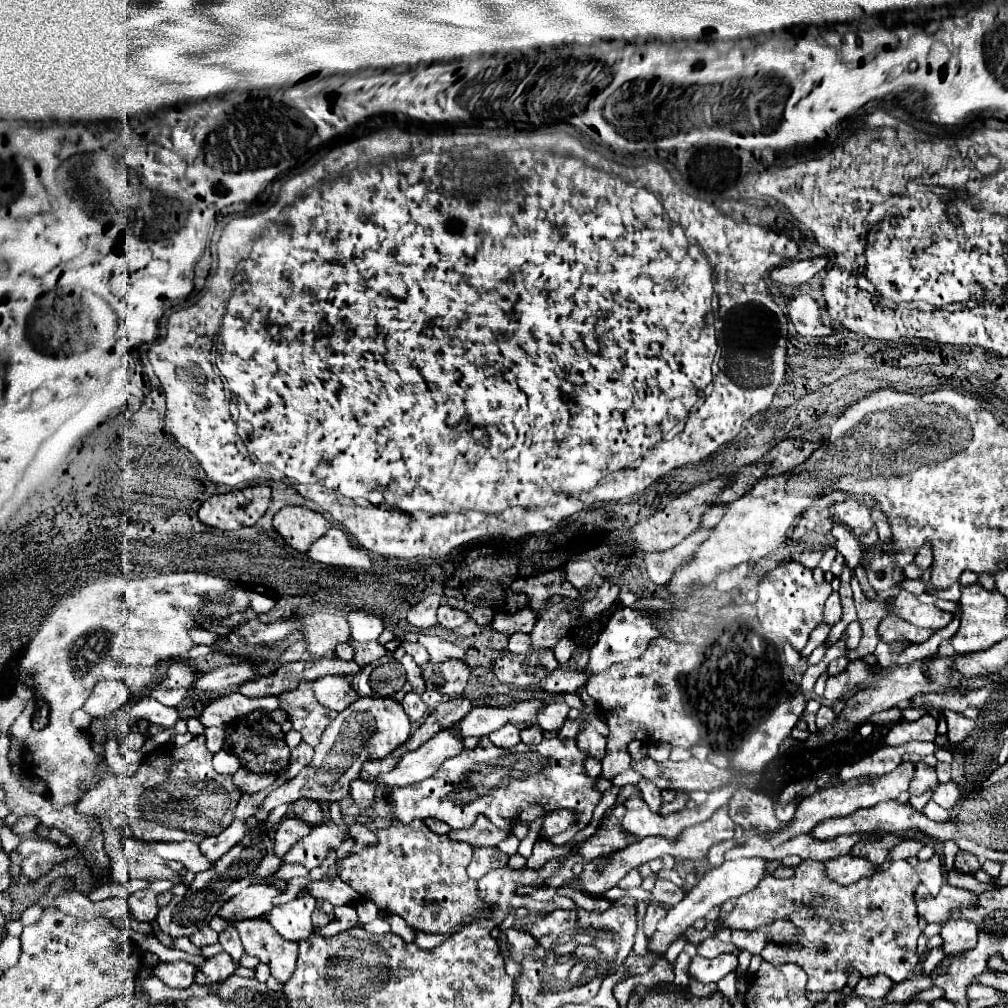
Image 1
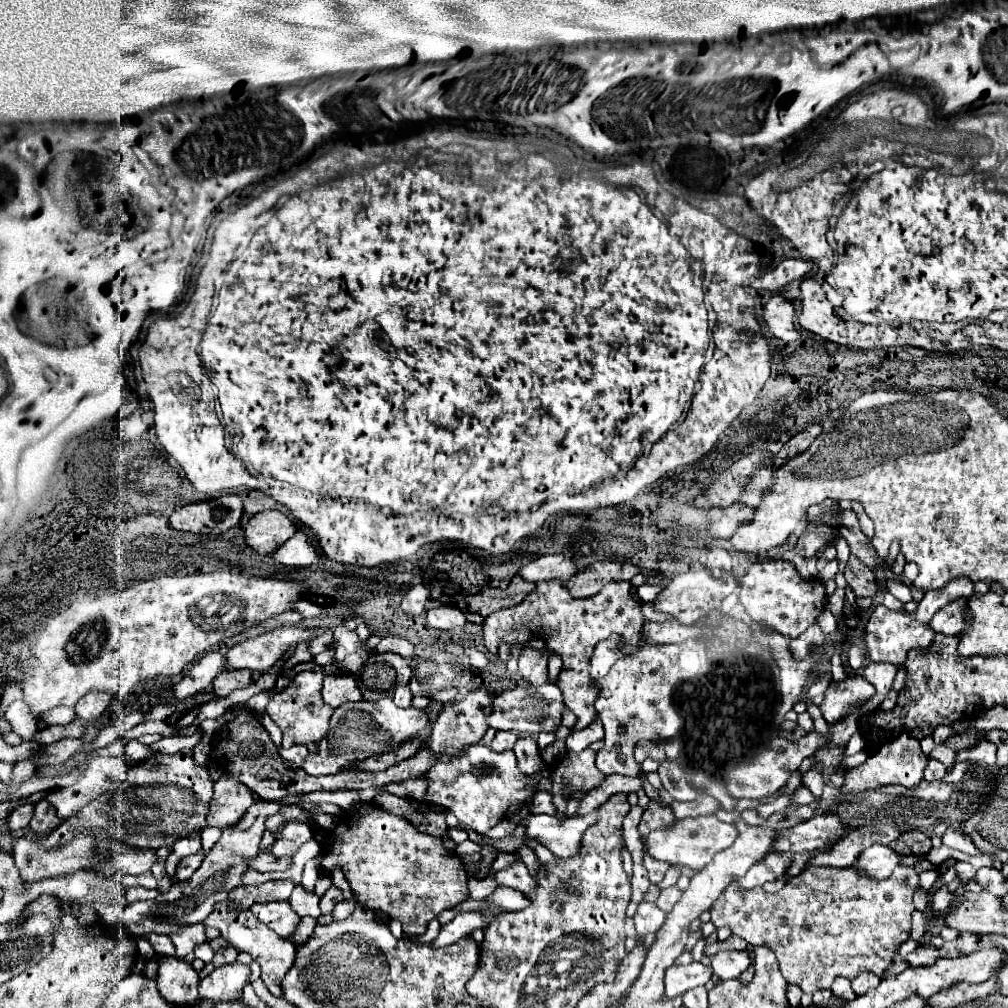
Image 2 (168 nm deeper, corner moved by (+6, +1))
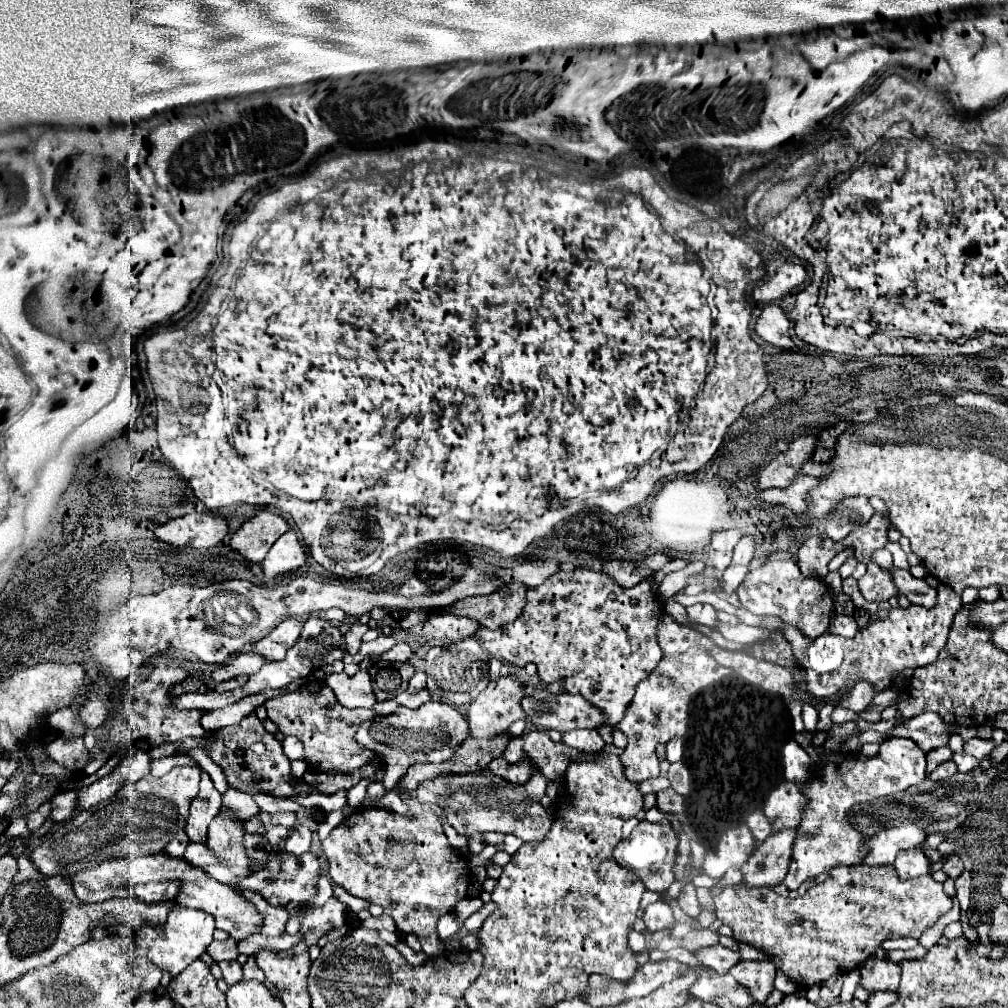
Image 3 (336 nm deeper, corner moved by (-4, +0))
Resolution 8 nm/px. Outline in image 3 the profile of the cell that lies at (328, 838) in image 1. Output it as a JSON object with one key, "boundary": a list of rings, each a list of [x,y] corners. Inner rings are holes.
{"boundary":[[[189,842],[187,850],[183,852],[181,858],[185,862],[189,862],[191,866],[199,866],[199,868],[203,868],[207,864],[217,864],[211,850],[207,848],[207,844],[195,844],[195,842]]]}

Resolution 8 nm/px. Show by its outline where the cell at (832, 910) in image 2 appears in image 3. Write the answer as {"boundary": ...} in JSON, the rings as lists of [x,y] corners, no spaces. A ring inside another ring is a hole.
{"boundary":[[[891,864],[839,866],[831,870],[825,882],[809,888],[797,898],[783,898],[771,888],[745,888],[737,884],[715,894],[713,900],[717,906],[717,918],[733,930],[733,938],[775,956],[781,962],[783,974],[799,986],[813,986],[813,982],[821,984],[831,976],[855,970],[867,956],[875,954],[875,948],[879,948],[887,938],[919,938],[951,908],[951,900],[943,892],[943,884],[935,882],[931,876],[901,880]]]}

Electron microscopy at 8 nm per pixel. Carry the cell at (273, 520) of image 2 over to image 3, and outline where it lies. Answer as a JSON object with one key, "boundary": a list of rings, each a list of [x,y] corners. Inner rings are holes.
{"boundary":[[[261,510],[241,524],[241,528],[231,536],[229,546],[249,562],[259,564],[271,544],[287,530],[289,524],[285,518]]]}

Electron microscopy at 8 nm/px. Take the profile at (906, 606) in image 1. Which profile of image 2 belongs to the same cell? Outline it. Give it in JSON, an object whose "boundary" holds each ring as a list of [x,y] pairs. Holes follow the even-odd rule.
{"boundary":[[[957,599],[957,601],[945,605],[945,609],[939,609],[937,617],[933,617],[933,621],[929,621],[929,625],[933,625],[933,631],[937,631],[937,633],[959,635],[965,625],[965,621],[961,621],[963,611],[965,611],[965,599]]]}

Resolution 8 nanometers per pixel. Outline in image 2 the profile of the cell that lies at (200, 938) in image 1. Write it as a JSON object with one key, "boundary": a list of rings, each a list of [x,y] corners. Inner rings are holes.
{"boundary":[[[187,925],[185,929],[173,933],[171,939],[175,943],[175,951],[177,951],[175,955],[179,959],[183,959],[185,955],[193,953],[193,949],[197,945],[201,945],[201,943],[207,941],[207,937],[205,937],[205,925]]]}

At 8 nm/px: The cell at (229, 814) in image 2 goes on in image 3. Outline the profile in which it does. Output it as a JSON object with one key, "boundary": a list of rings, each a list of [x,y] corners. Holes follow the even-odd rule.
{"boundary":[[[217,814],[209,826],[207,846],[215,858],[239,876],[237,882],[229,884],[239,892],[239,882],[249,874],[249,860],[243,848],[243,822],[233,820],[229,814]]]}

